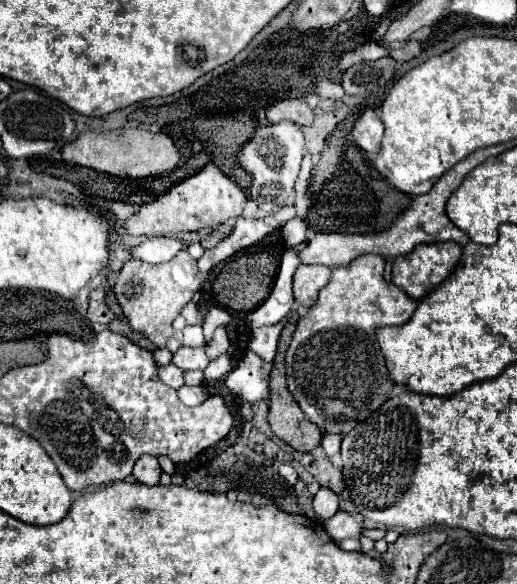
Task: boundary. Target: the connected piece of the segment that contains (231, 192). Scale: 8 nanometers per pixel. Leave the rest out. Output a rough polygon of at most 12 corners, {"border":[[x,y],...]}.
{"border":[[216,164],[126,222],[132,236],[198,232],[248,198]]}

